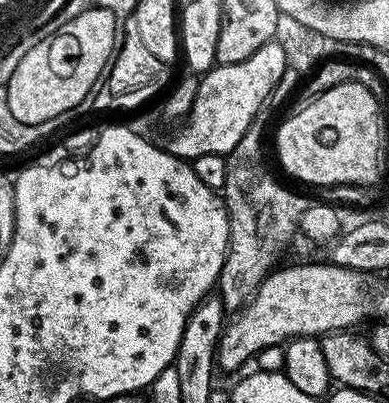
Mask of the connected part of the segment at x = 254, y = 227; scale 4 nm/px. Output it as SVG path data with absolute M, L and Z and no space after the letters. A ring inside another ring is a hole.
M262 117L255 118L253 124L249 124L249 128L245 132L245 136L241 136L241 140L237 144L237 148L233 148L231 153L226 155L227 159L227 175L225 176L225 188L221 192L223 204L227 208L227 219L229 220L229 244L227 245L227 259L223 262L223 267L219 273L219 280L217 283L217 297L223 302L223 309L227 312L238 312L246 306L248 300L255 295L257 288L267 278L267 275L271 273L273 267L276 265L275 257L286 248L291 242L291 237L296 237L299 221L301 216L307 211L309 202L305 200L299 194L290 194L277 179L271 175L271 170L267 167L267 162L263 159L263 121Z

